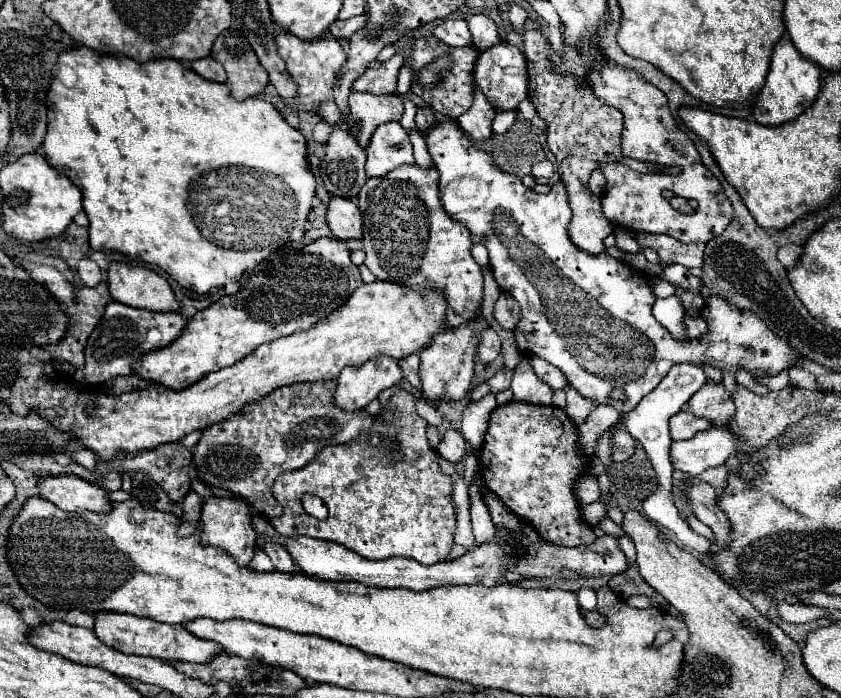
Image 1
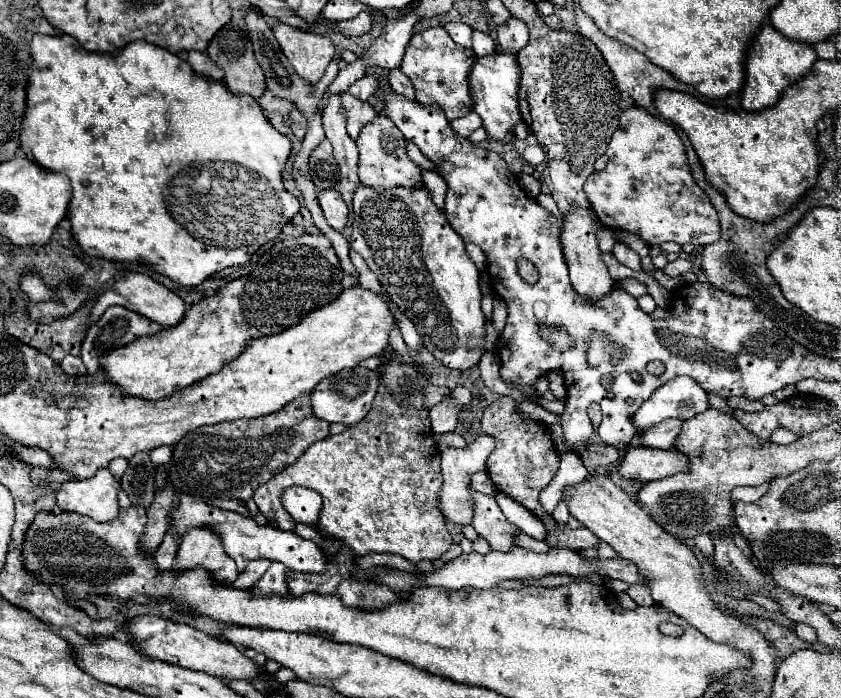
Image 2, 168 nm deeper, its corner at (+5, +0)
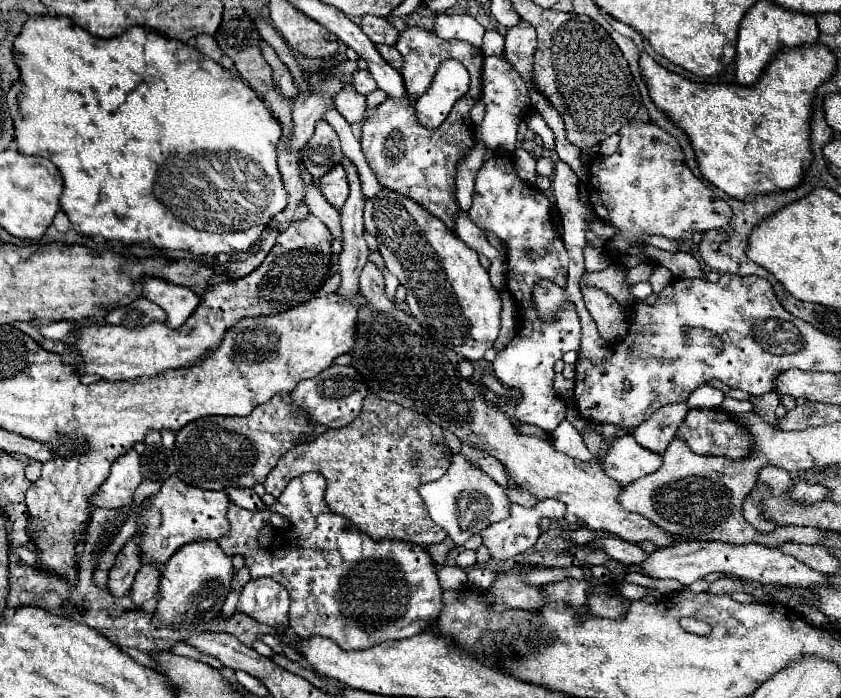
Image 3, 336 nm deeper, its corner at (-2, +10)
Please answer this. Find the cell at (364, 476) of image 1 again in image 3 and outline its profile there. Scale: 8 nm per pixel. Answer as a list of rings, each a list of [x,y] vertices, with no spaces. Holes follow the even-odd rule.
[[[367,394],[363,400],[363,408],[359,416],[347,424],[347,428],[339,430],[327,430],[321,436],[317,436],[309,444],[299,444],[291,448],[271,470],[271,476],[267,476],[265,490],[267,494],[279,498],[285,486],[305,472],[317,472],[325,476],[327,488],[325,488],[325,500],[329,508],[345,518],[349,518],[361,532],[367,532],[371,538],[393,538],[393,540],[405,540],[419,546],[439,544],[447,538],[443,528],[439,528],[431,516],[427,516],[427,506],[423,498],[419,496],[419,486],[431,480],[437,480],[447,472],[451,464],[451,450],[445,442],[443,428],[437,424],[431,424],[423,414],[413,412],[409,408],[403,408],[395,402],[379,400],[375,394]]]

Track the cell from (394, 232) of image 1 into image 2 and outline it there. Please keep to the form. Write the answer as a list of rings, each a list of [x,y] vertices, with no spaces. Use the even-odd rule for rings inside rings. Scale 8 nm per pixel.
[[[360,184],[354,192],[352,212],[350,248],[366,260],[390,300],[414,322],[418,334],[424,338],[424,348],[448,368],[468,370],[476,366],[484,352],[484,314],[480,310],[482,294],[478,286],[478,268],[466,256],[464,242],[448,224],[444,212],[432,202],[428,188],[396,186],[378,194],[378,190]]]

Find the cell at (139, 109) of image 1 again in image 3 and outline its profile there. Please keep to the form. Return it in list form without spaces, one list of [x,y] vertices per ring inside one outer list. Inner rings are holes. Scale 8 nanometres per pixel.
[[[31,16],[13,42],[13,54],[21,72],[21,82],[13,84],[7,92],[7,106],[15,126],[17,150],[29,156],[41,154],[59,168],[65,184],[59,206],[79,234],[97,234],[105,240],[119,240],[125,244],[149,242],[165,250],[187,250],[195,256],[217,256],[219,252],[239,254],[247,252],[259,240],[267,222],[287,206],[289,196],[277,170],[277,142],[281,138],[281,124],[271,116],[261,98],[249,88],[247,82],[241,80],[241,76],[225,70],[221,64],[203,56],[185,42],[175,42],[143,26],[131,26],[115,38],[97,38],[73,24],[67,16]]]

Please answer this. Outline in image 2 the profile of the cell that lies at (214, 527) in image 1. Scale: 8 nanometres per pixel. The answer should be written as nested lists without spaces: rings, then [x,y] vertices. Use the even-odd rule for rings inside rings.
[[[194,526],[182,536],[172,568],[188,570],[196,566],[206,568],[220,584],[232,584],[238,576],[236,562],[224,552],[220,536],[208,526]]]

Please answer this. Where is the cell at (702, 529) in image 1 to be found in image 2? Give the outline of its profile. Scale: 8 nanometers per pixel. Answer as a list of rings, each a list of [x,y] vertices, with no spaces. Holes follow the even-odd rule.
[[[699,534],[694,540],[696,546],[706,558],[713,558],[714,546],[711,537],[708,534]]]

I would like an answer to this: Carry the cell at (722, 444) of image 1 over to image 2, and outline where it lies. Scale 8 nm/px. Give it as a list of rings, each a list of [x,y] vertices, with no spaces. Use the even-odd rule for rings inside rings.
[[[648,446],[630,448],[620,464],[620,474],[624,478],[634,478],[642,482],[662,480],[666,476],[688,470],[690,470],[688,456],[676,448],[670,450],[654,450]]]

